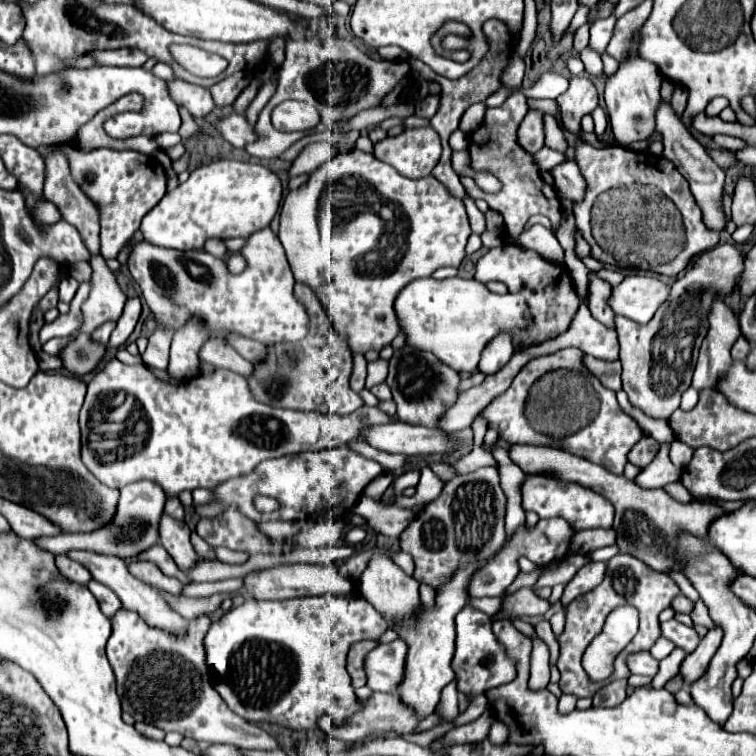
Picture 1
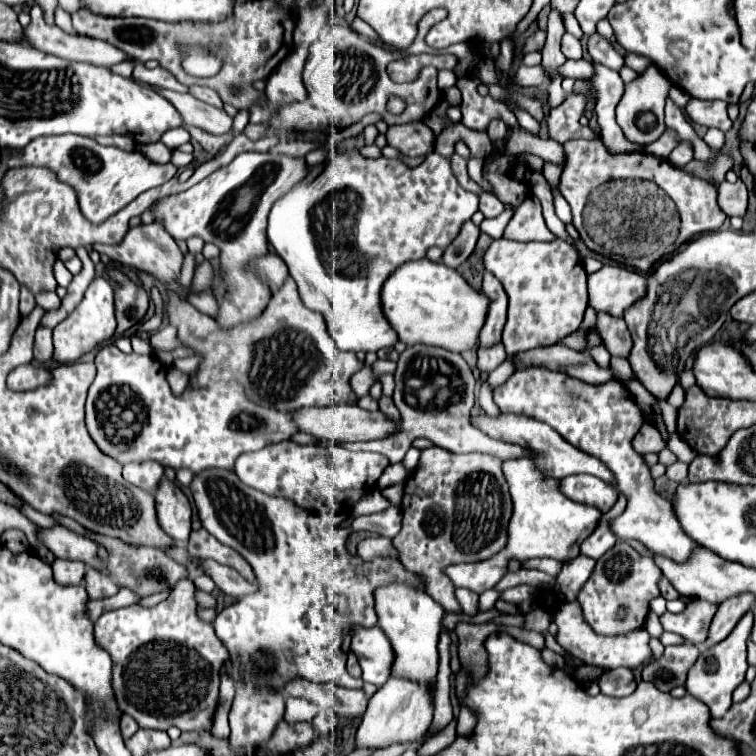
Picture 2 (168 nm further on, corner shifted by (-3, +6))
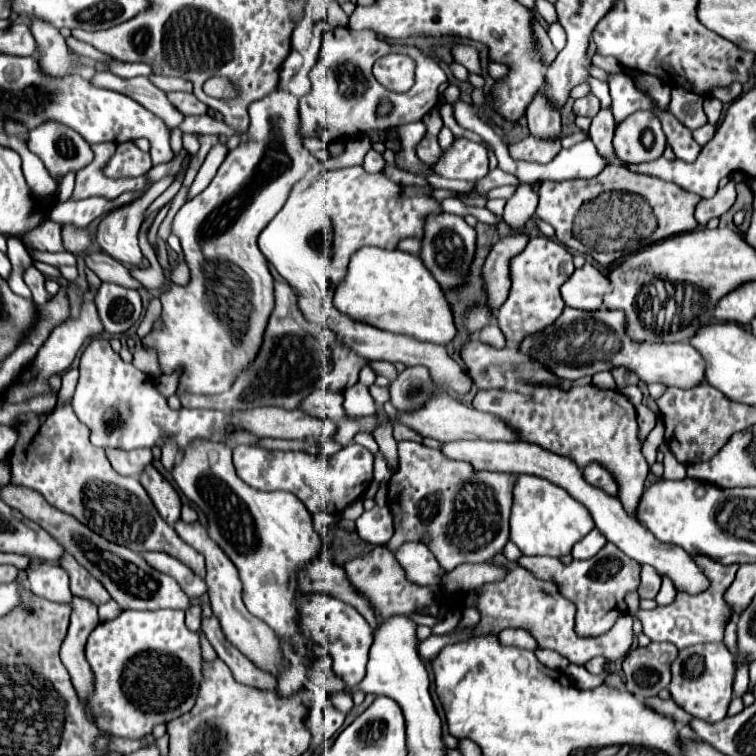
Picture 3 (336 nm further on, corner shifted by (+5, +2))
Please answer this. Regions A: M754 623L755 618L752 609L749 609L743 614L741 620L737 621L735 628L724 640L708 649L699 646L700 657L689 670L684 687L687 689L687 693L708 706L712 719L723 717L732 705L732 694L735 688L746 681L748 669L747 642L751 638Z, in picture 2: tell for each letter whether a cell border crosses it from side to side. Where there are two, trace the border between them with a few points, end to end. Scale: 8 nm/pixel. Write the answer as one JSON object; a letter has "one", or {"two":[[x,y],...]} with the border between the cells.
{"A":"one"}

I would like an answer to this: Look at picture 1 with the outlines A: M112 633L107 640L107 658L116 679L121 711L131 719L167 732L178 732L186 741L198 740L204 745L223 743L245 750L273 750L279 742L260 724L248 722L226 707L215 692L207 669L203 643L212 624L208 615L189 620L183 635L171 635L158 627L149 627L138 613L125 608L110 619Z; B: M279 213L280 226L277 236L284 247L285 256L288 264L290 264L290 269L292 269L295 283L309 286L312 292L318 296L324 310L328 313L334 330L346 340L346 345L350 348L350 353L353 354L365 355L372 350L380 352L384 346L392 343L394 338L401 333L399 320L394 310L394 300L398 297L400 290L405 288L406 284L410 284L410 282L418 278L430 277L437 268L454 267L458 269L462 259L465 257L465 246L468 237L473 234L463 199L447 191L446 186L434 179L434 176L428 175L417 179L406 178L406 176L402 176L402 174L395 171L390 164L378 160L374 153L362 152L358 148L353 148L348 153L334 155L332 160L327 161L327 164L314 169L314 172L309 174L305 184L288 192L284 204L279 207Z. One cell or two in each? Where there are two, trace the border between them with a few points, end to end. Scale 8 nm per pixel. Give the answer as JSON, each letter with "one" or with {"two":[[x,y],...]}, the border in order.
{"A":"one","B":"one"}

